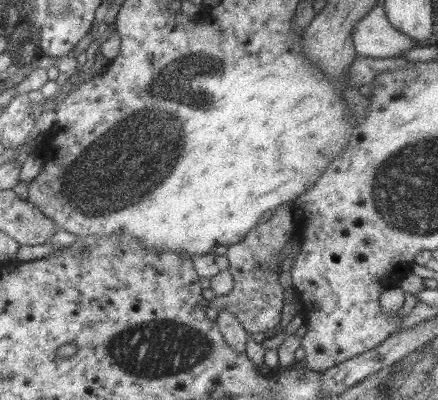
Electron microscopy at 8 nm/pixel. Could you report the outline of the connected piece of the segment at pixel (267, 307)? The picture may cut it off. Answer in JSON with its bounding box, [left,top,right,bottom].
[208,203,296,334]

